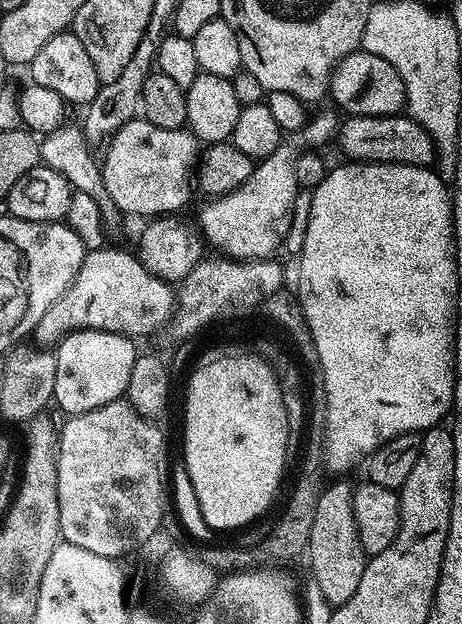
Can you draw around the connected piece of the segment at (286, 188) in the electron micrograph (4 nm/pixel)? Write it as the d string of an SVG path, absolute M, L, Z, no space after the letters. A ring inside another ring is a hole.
M320 113L313 121L311 118L303 129L285 136L274 155L264 158L253 168L246 183L220 197L205 200L205 205L200 209L200 227L198 226L203 240L207 244L209 241L216 248L213 250L217 254L238 261L263 261L271 258L275 254L272 252L283 246L284 236L292 222L292 208L300 189L300 177L296 173L300 156L315 141L335 138L337 133L338 117L332 113Z

